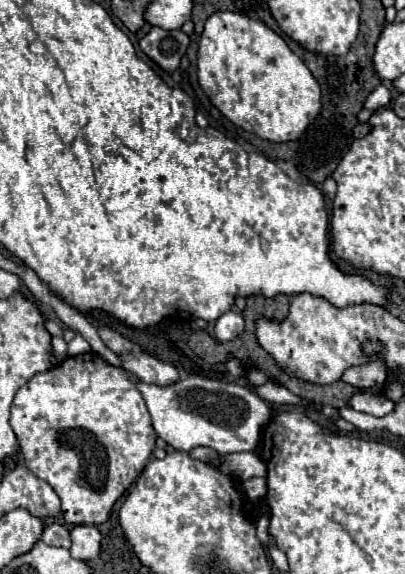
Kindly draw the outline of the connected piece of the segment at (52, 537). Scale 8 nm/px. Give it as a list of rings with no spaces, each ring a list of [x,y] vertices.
[[[49,523],[49,525],[43,529],[41,541],[47,543],[47,545],[55,545],[55,547],[65,547],[65,549],[71,547],[69,529],[67,529],[65,525],[61,525],[61,523]]]

